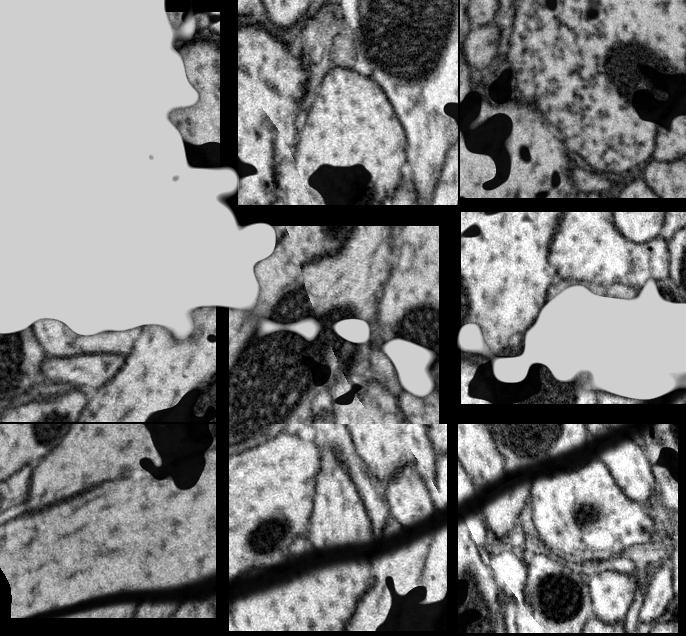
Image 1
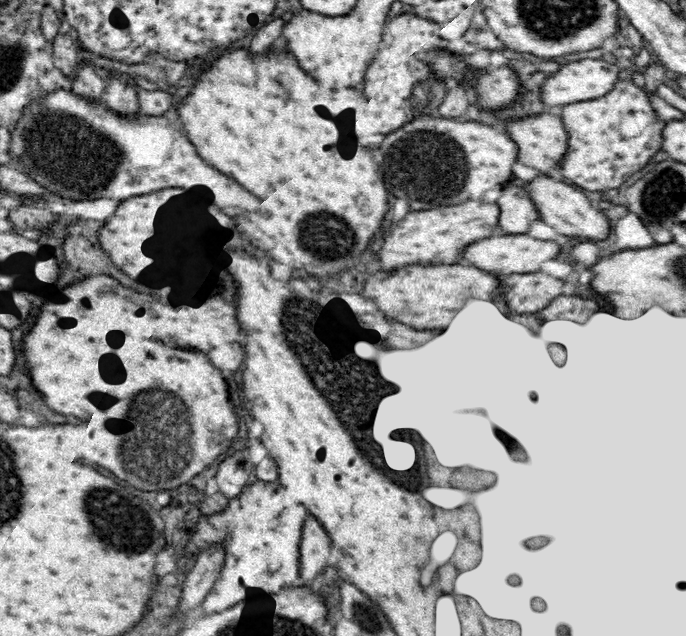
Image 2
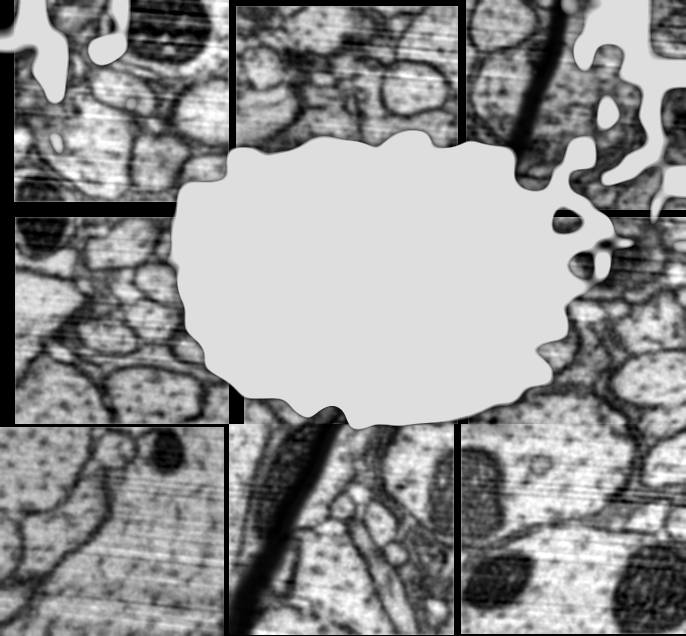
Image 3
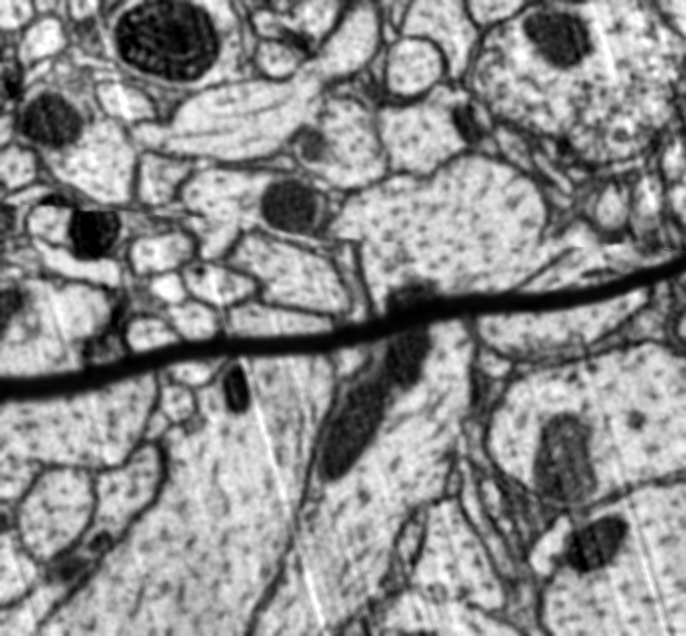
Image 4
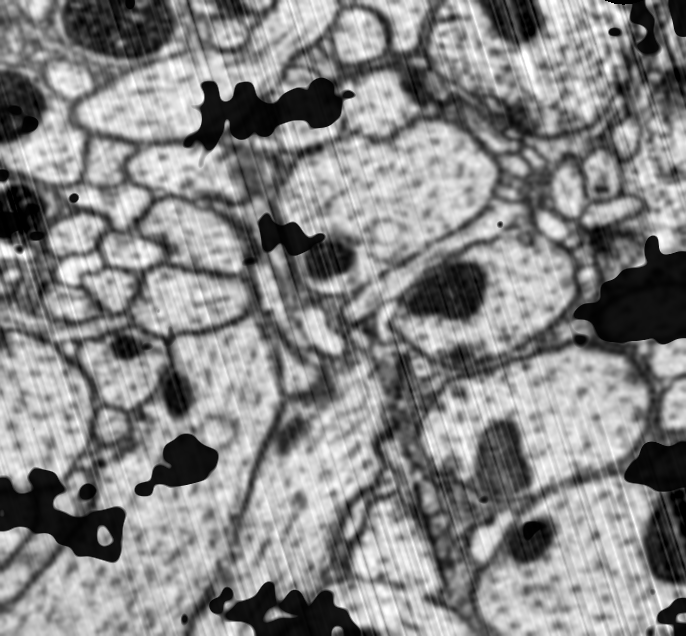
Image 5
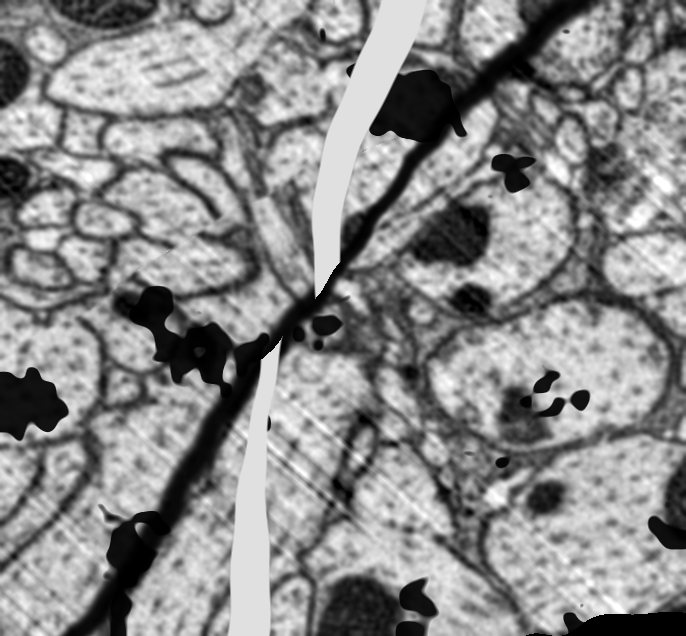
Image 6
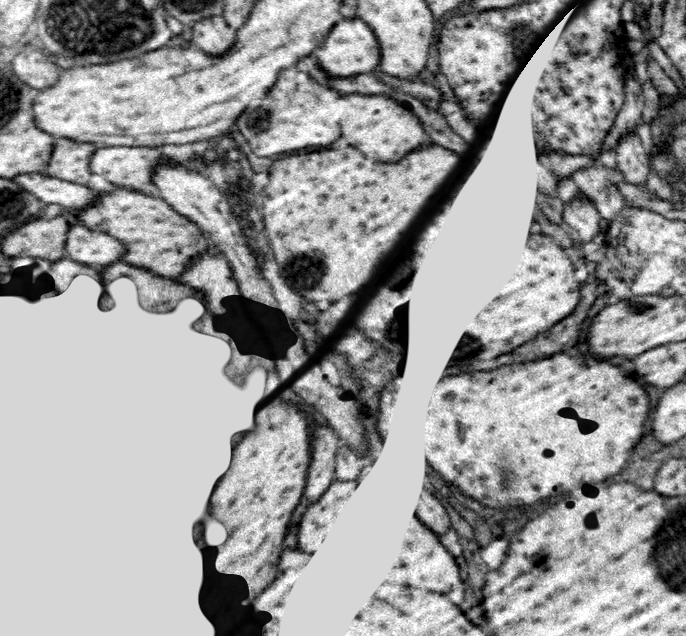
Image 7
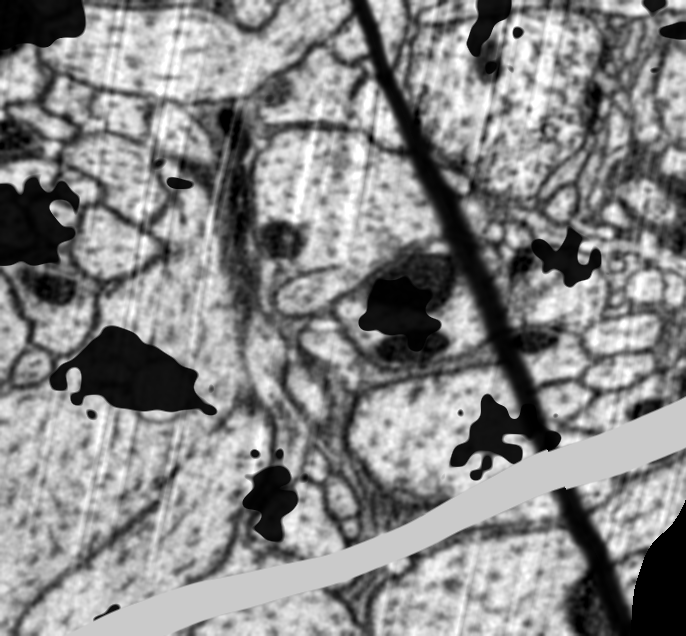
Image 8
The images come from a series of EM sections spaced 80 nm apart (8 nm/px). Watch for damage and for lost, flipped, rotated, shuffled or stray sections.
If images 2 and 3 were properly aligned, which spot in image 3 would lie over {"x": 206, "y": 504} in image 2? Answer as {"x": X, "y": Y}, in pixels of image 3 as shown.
{"x": 413, "y": 553}

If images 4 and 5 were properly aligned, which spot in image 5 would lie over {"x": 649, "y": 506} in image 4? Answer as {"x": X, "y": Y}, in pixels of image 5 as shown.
{"x": 593, "y": 496}

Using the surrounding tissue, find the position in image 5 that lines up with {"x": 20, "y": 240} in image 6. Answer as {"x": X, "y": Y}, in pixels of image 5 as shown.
{"x": 39, "y": 272}

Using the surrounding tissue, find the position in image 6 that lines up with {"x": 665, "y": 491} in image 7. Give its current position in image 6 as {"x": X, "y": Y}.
{"x": 678, "y": 443}

